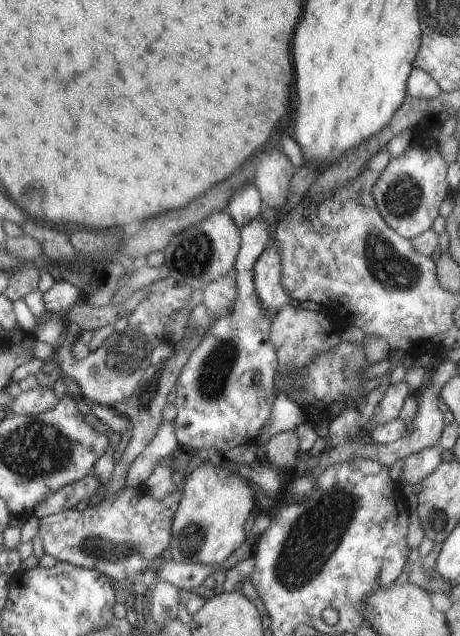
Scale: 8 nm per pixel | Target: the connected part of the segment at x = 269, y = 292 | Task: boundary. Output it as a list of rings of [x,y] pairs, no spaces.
[[[271,240],[255,262],[254,284],[262,306],[277,313],[285,307],[291,297],[283,291],[280,249],[273,243]]]

